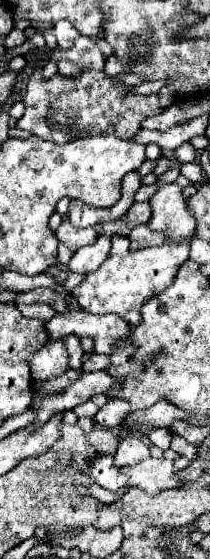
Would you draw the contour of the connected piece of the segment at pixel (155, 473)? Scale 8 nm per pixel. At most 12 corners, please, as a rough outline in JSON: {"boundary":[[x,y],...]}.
{"boundary":[[146,458],[128,470],[128,486],[150,496],[176,488],[172,460]]}

